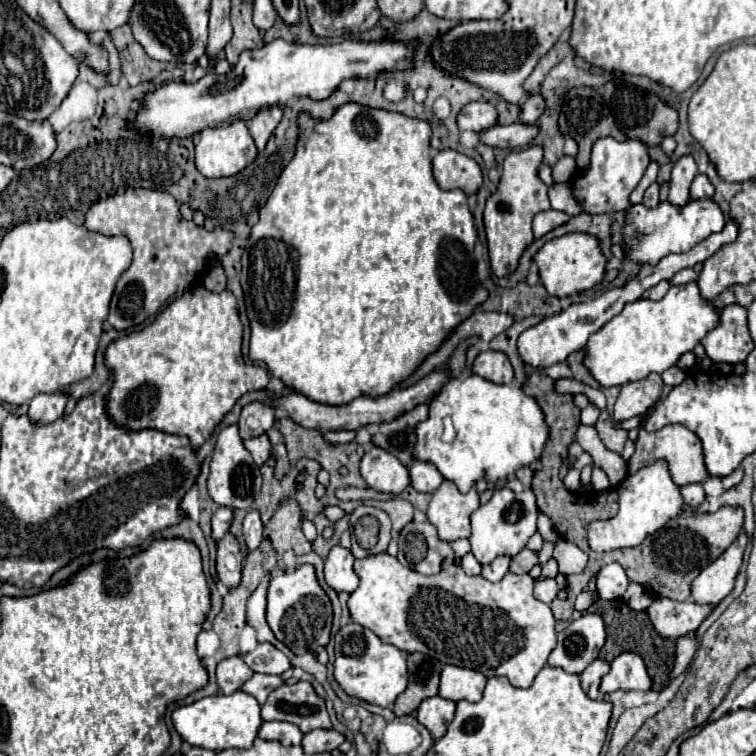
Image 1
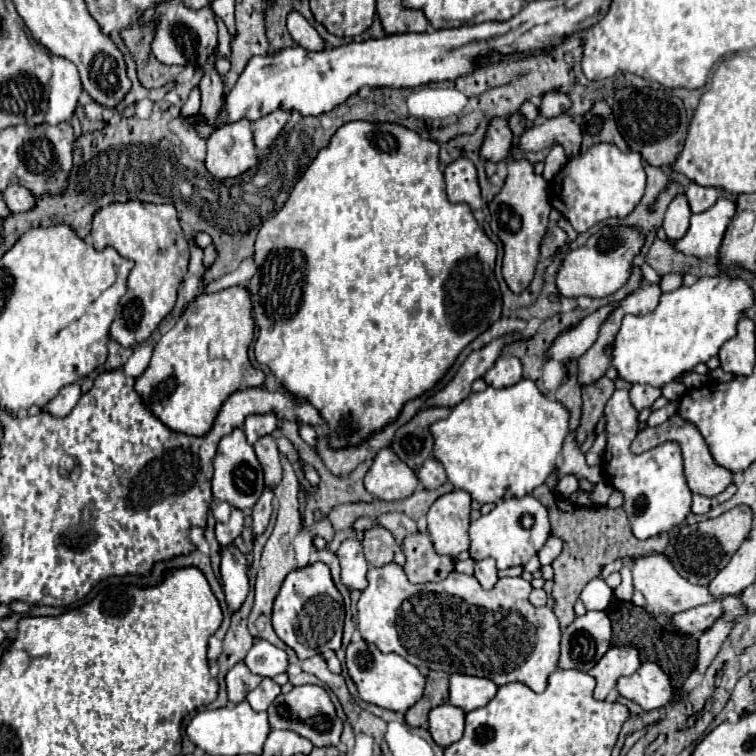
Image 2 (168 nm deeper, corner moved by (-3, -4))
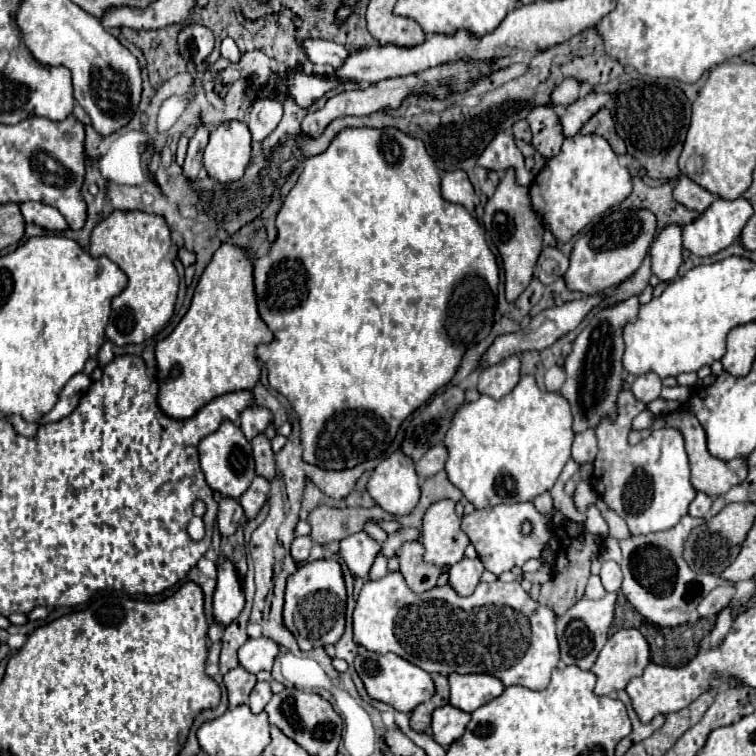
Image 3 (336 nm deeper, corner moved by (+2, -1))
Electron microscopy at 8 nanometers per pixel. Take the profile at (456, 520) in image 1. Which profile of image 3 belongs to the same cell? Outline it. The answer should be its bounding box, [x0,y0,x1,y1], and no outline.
[421,501,469,569]

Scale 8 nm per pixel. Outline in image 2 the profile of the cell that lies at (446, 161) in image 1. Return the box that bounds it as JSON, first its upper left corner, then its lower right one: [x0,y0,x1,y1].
[444,158,484,210]

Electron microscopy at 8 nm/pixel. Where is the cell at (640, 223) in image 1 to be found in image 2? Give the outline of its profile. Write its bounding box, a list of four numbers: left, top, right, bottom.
[674,198,736,260]

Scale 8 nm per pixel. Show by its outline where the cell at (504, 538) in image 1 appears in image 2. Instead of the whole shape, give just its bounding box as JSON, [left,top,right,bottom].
[470,496,550,570]

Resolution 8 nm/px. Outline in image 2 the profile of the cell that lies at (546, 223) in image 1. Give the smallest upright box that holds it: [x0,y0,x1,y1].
[540,226,566,258]

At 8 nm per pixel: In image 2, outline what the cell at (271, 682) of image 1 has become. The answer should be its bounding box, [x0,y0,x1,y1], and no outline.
[248,678,280,712]

